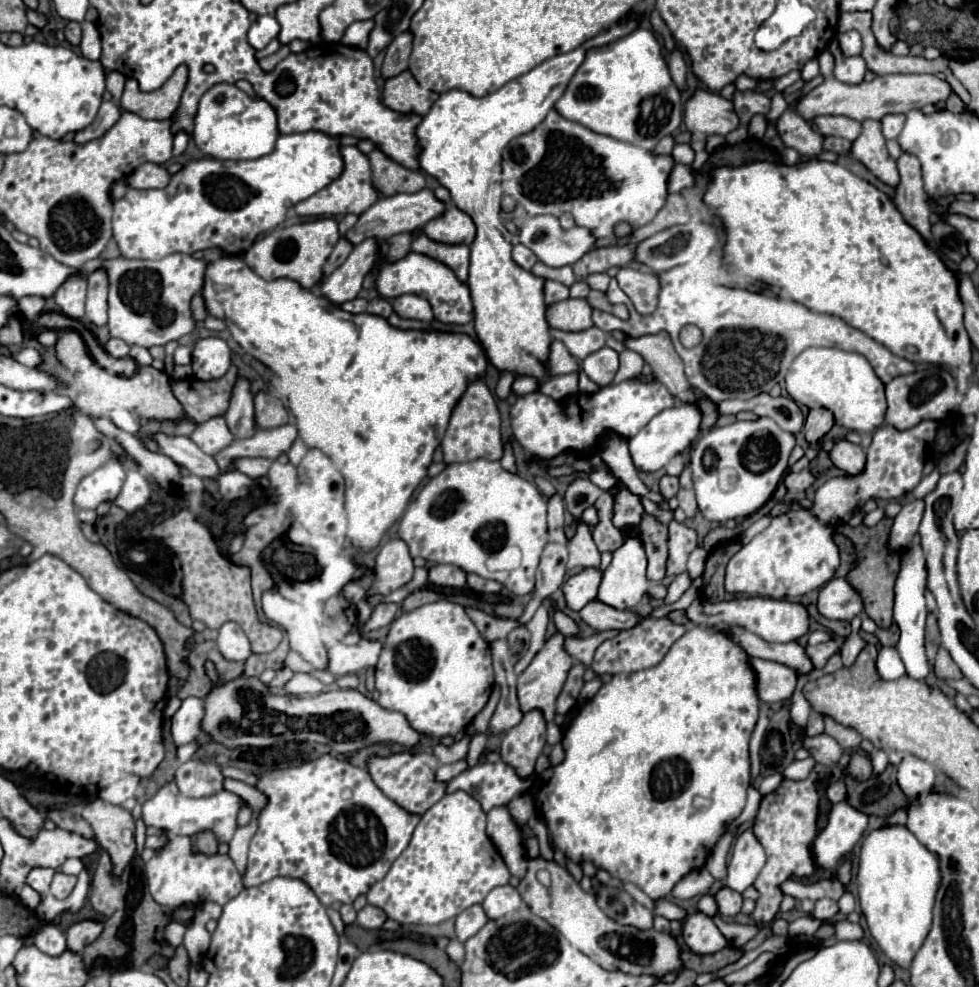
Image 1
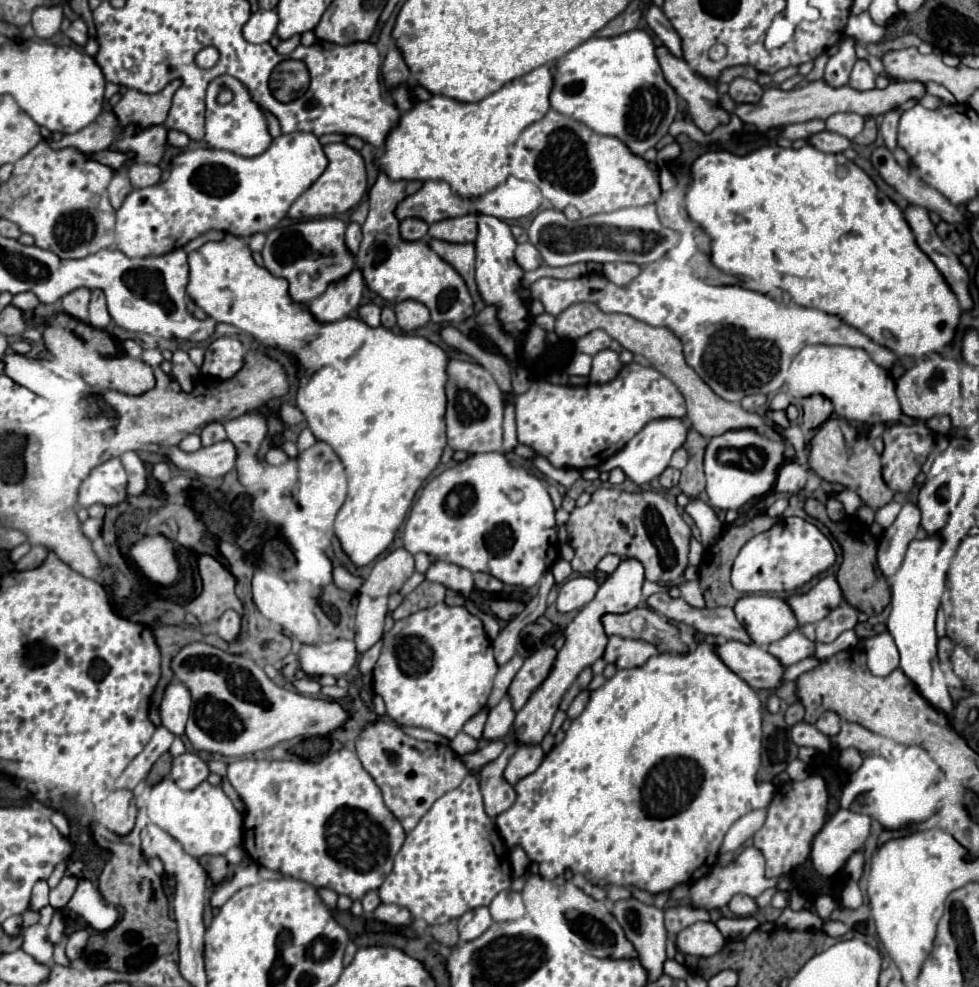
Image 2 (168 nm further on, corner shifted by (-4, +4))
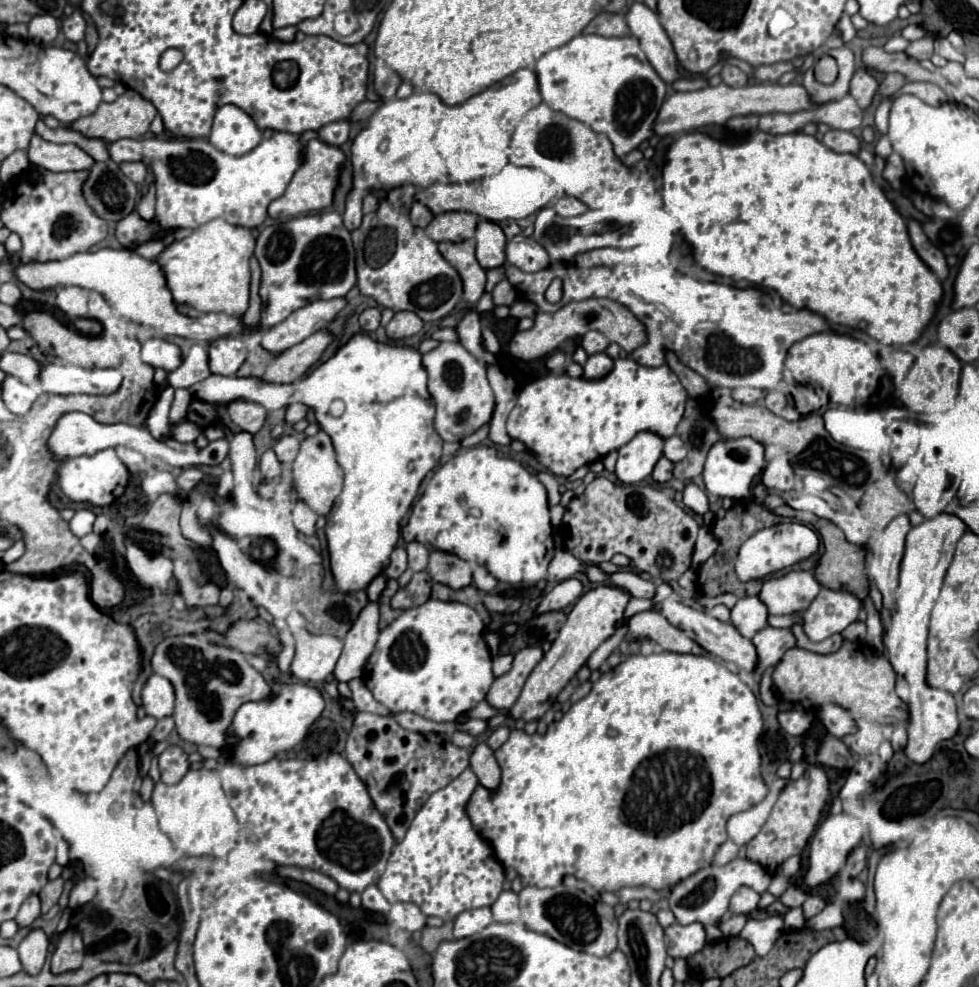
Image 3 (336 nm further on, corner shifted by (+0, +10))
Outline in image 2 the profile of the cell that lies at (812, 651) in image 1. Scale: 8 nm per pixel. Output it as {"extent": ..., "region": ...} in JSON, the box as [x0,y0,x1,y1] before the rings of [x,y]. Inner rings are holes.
{"extent":[767,631,815,665],"region":[[[791,631],[783,639],[771,643],[767,651],[781,661],[781,665],[793,665],[805,657],[815,655],[815,645],[799,631]]]}

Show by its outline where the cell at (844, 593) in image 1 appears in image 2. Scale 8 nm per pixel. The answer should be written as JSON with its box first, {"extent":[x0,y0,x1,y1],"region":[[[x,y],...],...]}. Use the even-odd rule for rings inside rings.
{"extent":[785,575,841,623],"region":[[[833,575],[819,579],[807,593],[795,593],[785,599],[799,623],[817,623],[821,621],[837,603],[841,603],[841,589]]]}

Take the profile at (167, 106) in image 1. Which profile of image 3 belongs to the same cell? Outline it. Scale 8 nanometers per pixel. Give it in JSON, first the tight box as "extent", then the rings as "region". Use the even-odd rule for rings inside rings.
{"extent":[71,89,157,143],"region":[[[129,89],[121,97],[117,97],[117,101],[113,101],[113,103],[101,103],[95,113],[77,119],[71,127],[75,131],[81,131],[87,137],[99,137],[99,139],[103,139],[107,143],[117,141],[117,139],[125,139],[125,137],[139,139],[139,137],[143,137],[149,131],[149,125],[155,119],[155,115],[157,115],[155,105],[149,99],[145,99],[139,93],[135,93],[133,89]]]}

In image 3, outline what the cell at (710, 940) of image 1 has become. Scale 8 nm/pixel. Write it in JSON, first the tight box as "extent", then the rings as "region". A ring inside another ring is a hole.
{"extent":[665,923,707,957],"region":[[[701,923],[691,925],[671,925],[665,929],[665,947],[671,957],[691,957],[697,951],[701,951],[707,943],[707,933]]]}

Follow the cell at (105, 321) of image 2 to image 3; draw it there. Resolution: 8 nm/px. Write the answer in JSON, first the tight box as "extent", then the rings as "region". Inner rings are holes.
{"extent":[89,293,111,321],"region":[[[91,293],[91,297],[89,297],[89,317],[103,321],[103,319],[107,319],[109,315],[111,315],[111,309],[109,309],[109,305],[105,303],[105,299],[99,297],[97,293]]]}

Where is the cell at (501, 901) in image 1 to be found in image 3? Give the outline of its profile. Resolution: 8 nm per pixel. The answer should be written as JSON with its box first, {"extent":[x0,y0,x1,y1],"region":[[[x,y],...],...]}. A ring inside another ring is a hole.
{"extent":[491,891,519,923],"region":[[[503,891],[497,897],[497,901],[491,905],[491,911],[497,923],[519,921],[519,894],[513,891]]]}

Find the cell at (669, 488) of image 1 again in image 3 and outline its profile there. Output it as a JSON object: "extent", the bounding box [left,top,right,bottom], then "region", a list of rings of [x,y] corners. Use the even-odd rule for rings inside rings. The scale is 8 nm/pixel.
{"extent":[651,457,673,483],"region":[[[661,457],[661,459],[657,461],[651,477],[653,477],[657,483],[665,483],[665,481],[671,479],[671,475],[673,475],[673,463],[671,463],[667,457]]]}

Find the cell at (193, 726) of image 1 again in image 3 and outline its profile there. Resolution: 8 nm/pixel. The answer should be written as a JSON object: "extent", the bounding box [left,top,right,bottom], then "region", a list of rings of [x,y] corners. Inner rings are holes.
{"extent":[143,675,175,719],"region":[[[151,675],[143,687],[143,707],[147,715],[155,719],[171,717],[175,709],[173,685],[169,685],[169,681],[165,681],[161,675]]]}

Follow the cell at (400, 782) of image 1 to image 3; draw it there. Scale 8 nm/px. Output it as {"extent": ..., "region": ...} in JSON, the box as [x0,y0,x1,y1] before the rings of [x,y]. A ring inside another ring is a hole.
{"extent":[341,699,469,841],"region":[[[351,699],[343,701],[341,709],[347,709],[353,715],[345,757],[353,765],[355,773],[365,781],[375,807],[383,817],[389,817],[389,827],[395,841],[401,841],[415,813],[423,807],[429,795],[447,787],[469,767],[469,751],[453,745],[449,737],[435,733],[413,733],[401,729],[393,717],[357,711]]]}

